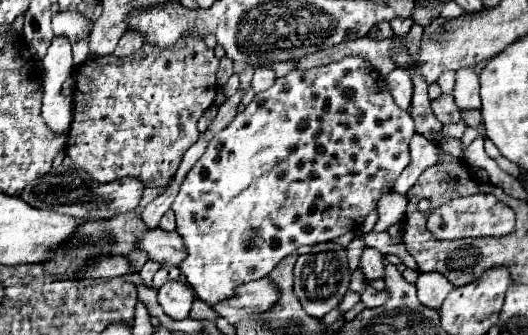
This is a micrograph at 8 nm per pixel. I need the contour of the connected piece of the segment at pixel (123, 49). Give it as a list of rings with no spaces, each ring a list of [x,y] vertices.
[[[126,32],[120,38],[120,42],[118,42],[116,50],[114,50],[114,56],[130,56],[130,54],[136,54],[142,48],[142,44],[144,44],[144,40],[138,36],[138,32]]]

